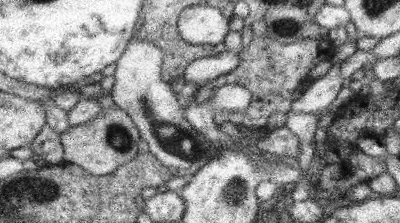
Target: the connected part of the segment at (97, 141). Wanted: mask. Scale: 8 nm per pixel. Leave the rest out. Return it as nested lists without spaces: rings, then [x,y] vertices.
[[[112,91],[98,99],[104,106],[100,117],[77,127],[71,126],[70,130],[66,130],[62,135],[62,140],[65,146],[65,161],[76,163],[93,175],[108,176],[139,156],[143,134],[132,115],[116,103]]]

